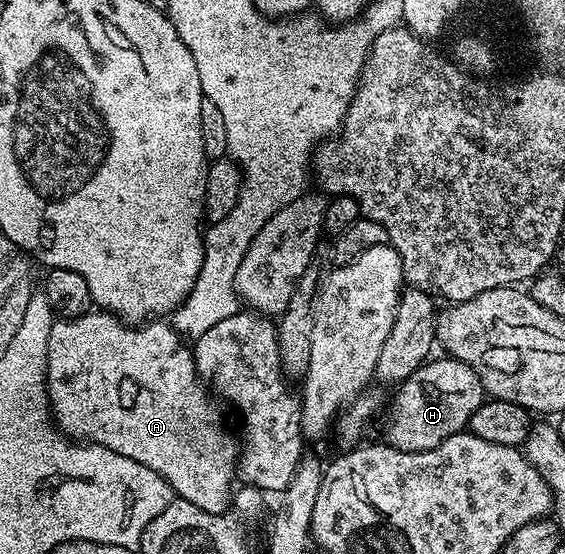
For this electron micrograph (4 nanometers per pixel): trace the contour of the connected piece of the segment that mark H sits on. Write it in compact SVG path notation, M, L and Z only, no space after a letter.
M428 359L394 389L395 397L392 400L390 397L387 421L383 424L382 439L389 447L406 452L436 448L445 438L464 431L473 414L483 405L483 383L475 371L460 360L435 359Z

